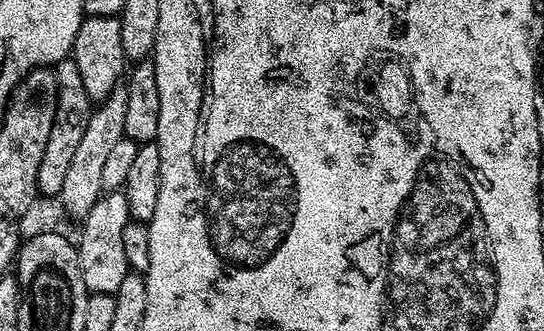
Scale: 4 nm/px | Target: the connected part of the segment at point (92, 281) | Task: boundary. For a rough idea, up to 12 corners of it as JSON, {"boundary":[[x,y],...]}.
{"boundary":[[123,191],[84,217],[76,244],[89,293],[114,294],[130,271]]}

